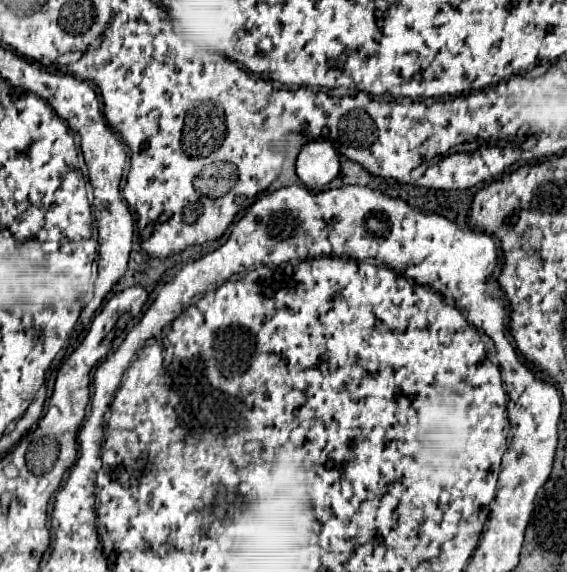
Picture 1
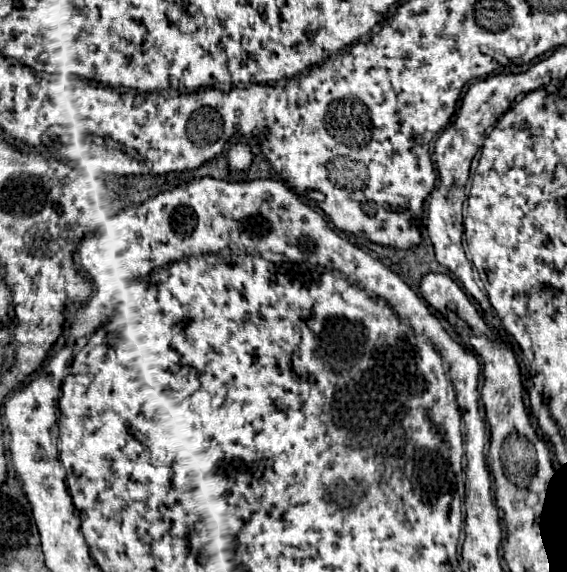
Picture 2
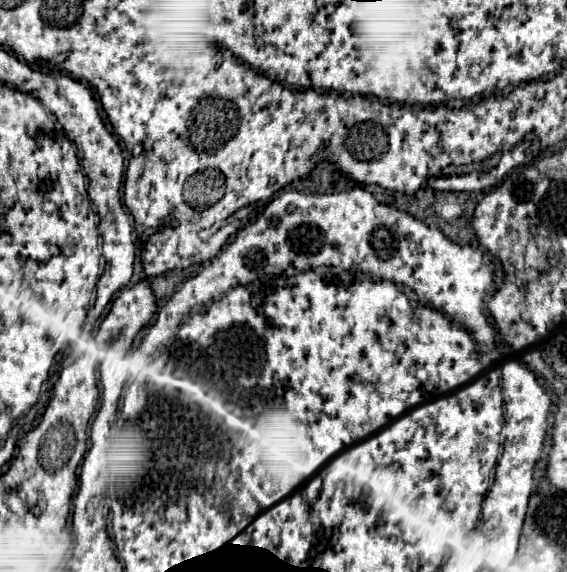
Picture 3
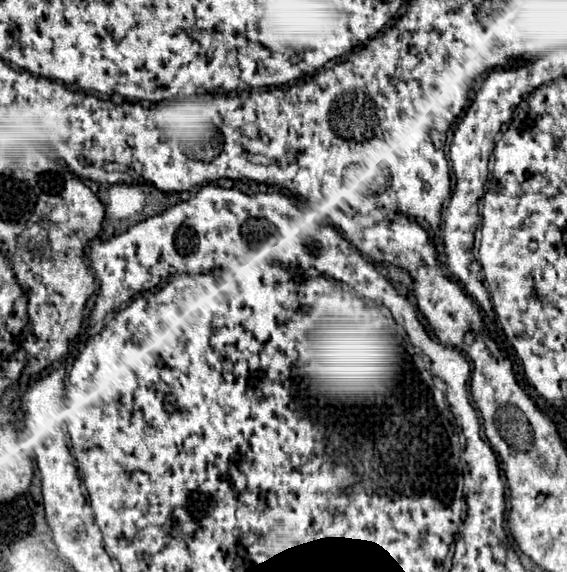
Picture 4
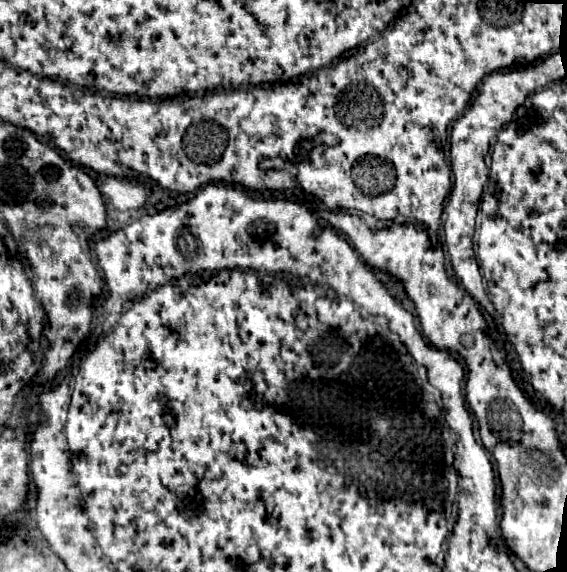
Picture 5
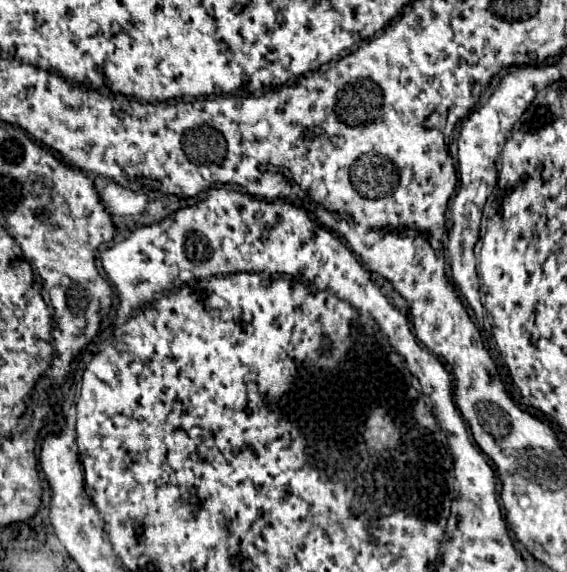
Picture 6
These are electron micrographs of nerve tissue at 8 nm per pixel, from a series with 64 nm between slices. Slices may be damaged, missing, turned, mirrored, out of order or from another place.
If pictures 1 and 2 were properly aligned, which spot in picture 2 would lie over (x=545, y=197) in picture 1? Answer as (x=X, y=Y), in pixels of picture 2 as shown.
(x=31, y=196)

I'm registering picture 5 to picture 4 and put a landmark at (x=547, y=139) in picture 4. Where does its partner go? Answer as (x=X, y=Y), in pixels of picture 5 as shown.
(x=541, y=143)

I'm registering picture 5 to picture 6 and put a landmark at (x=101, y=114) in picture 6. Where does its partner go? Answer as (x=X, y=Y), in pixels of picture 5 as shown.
(x=104, y=114)

